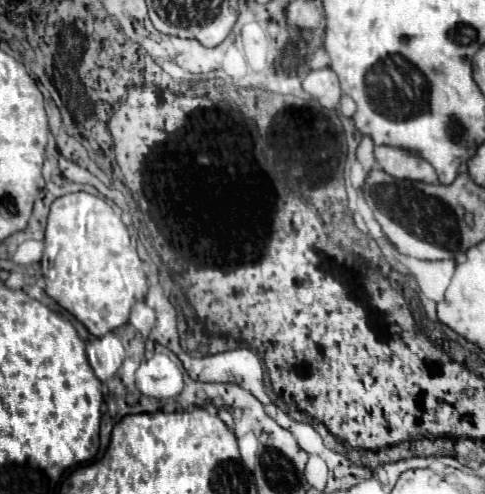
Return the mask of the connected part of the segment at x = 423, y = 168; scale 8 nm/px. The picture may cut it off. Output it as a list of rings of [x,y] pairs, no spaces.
[[[381,145],[381,147],[375,147],[375,157],[377,157],[379,167],[397,179],[437,183],[435,169],[423,157],[407,149]]]

